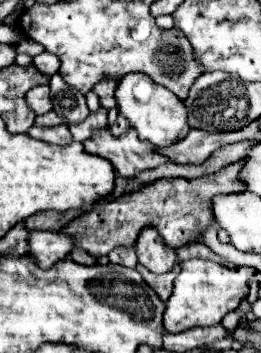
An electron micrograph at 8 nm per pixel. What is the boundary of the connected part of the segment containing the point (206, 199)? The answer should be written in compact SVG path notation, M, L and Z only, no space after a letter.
M242 162L230 164L216 174L202 176L202 178L164 178L156 180L154 184L130 192L126 196L108 200L90 212L84 212L82 216L74 218L62 232L76 236L76 246L86 250L92 256L106 256L116 246L132 246L140 234L142 228L152 226L160 232L162 240L172 246L180 248L182 244L198 240L202 230L214 220L212 216L212 196L222 192L240 192L244 190L244 184L240 184L238 170Z

